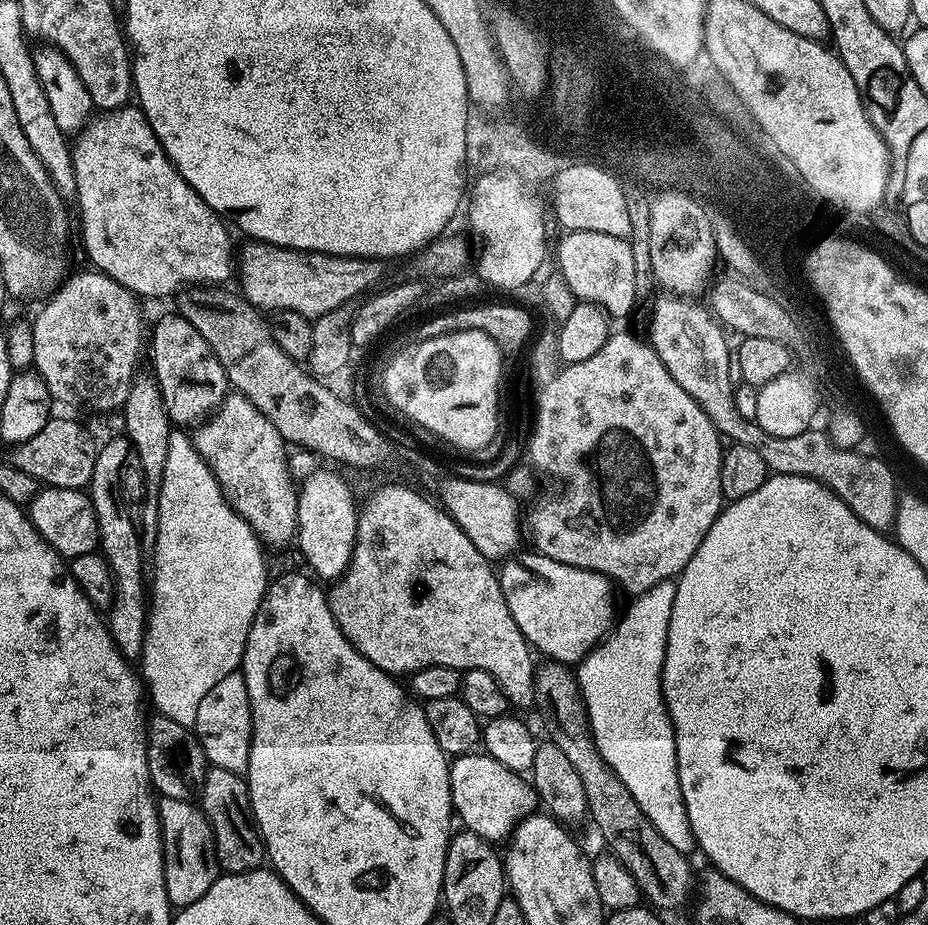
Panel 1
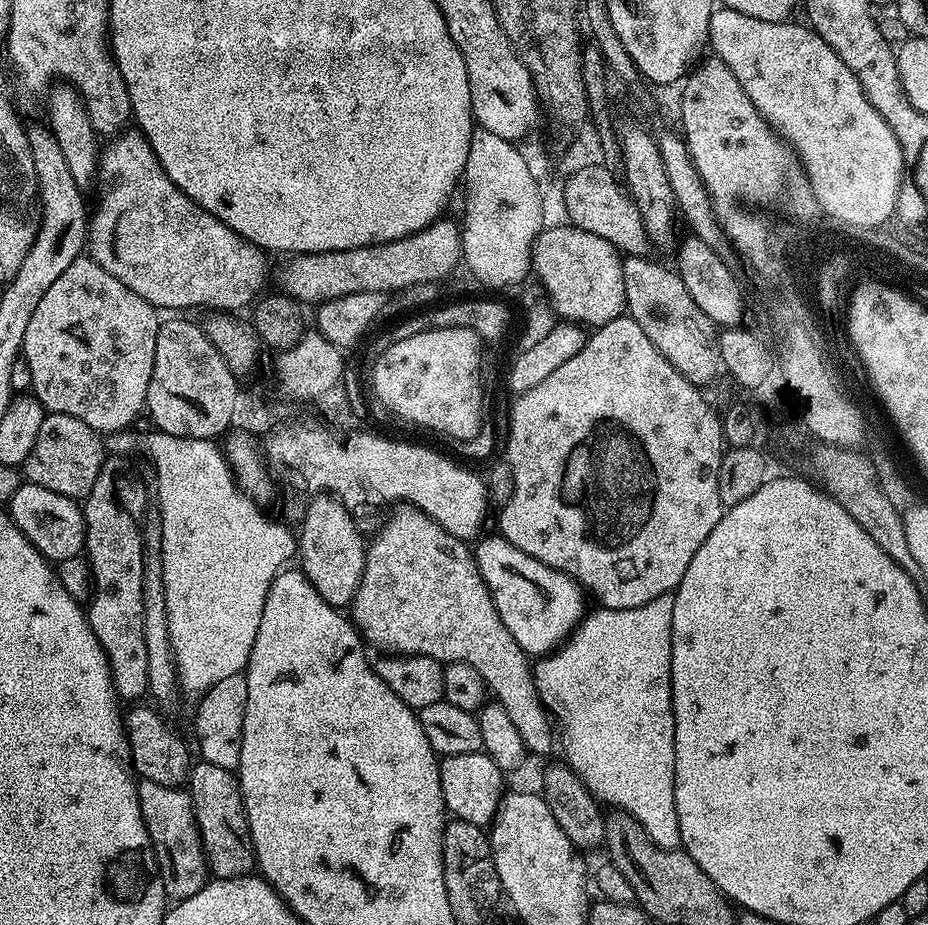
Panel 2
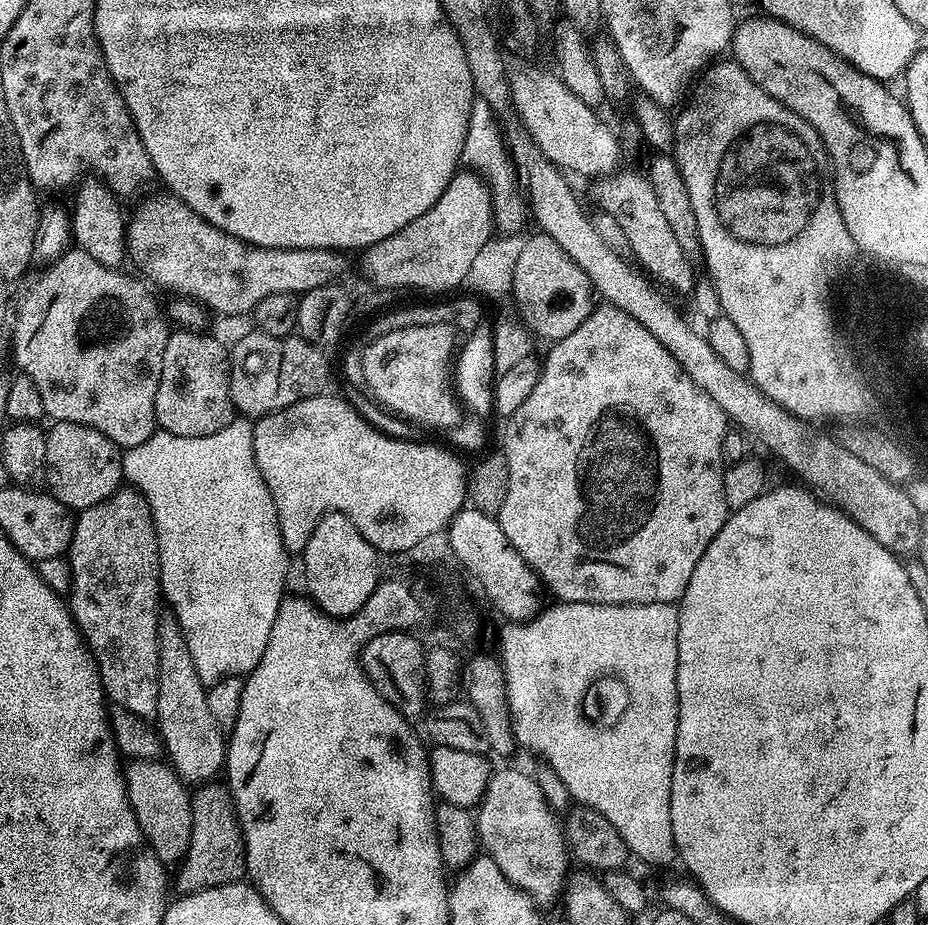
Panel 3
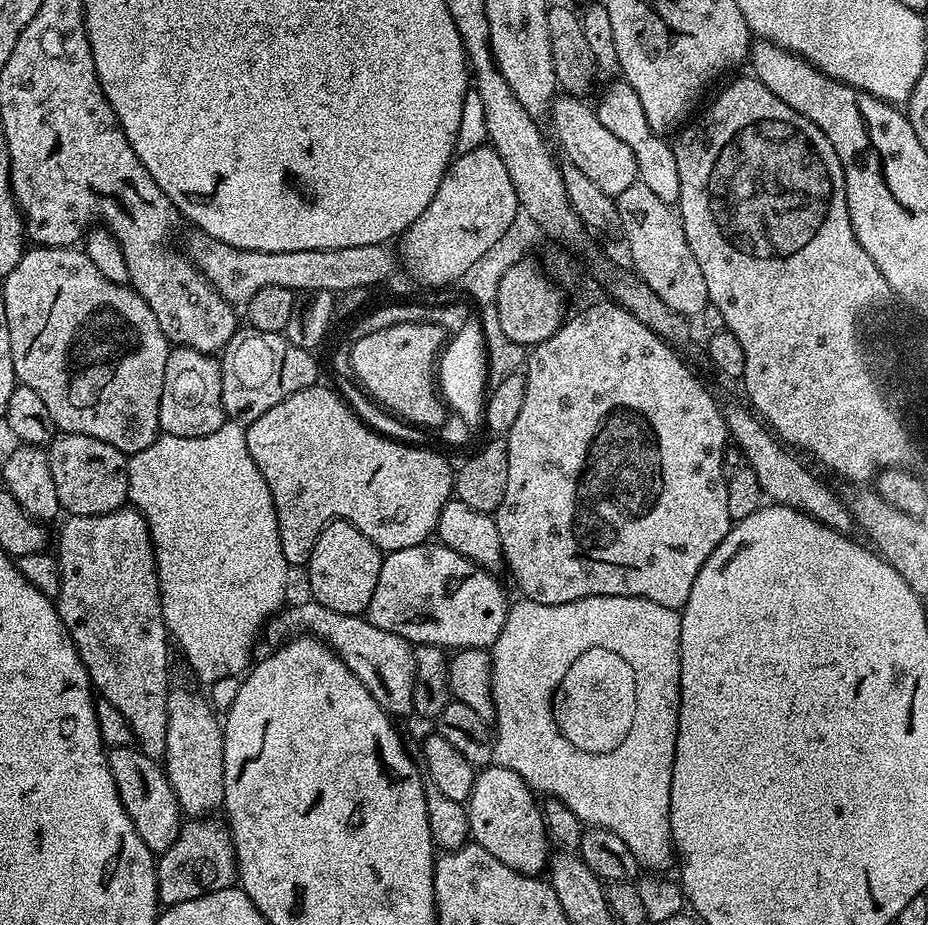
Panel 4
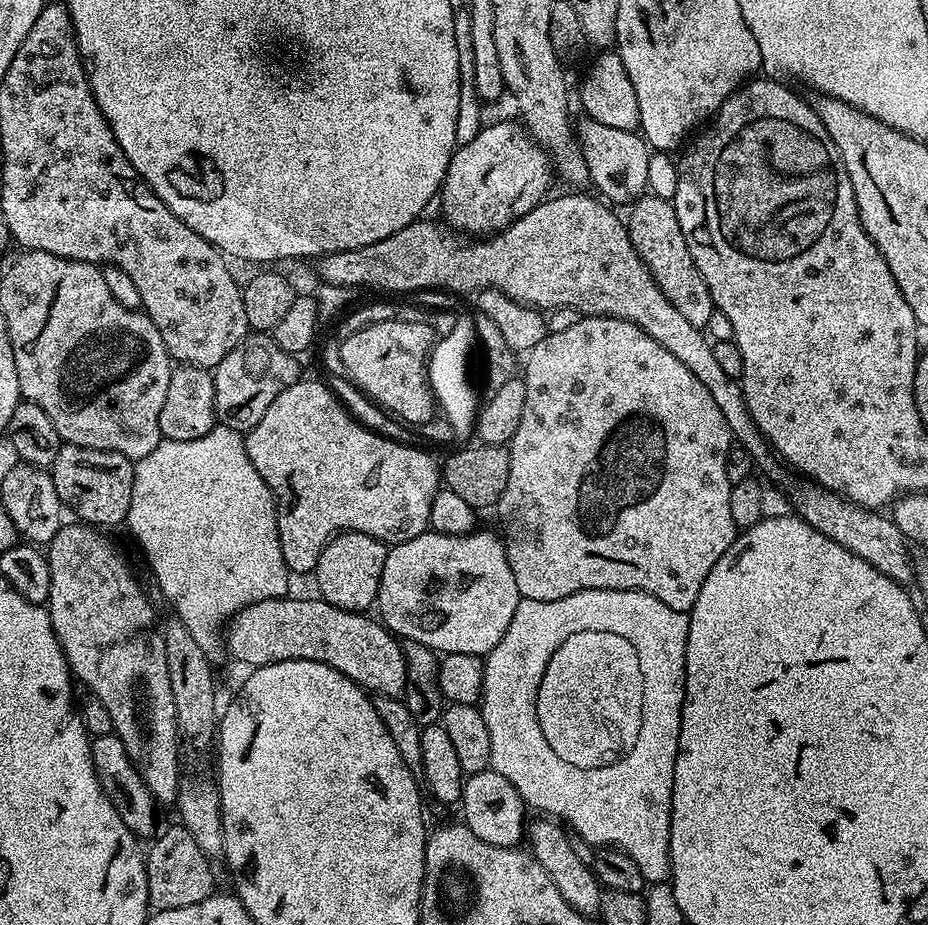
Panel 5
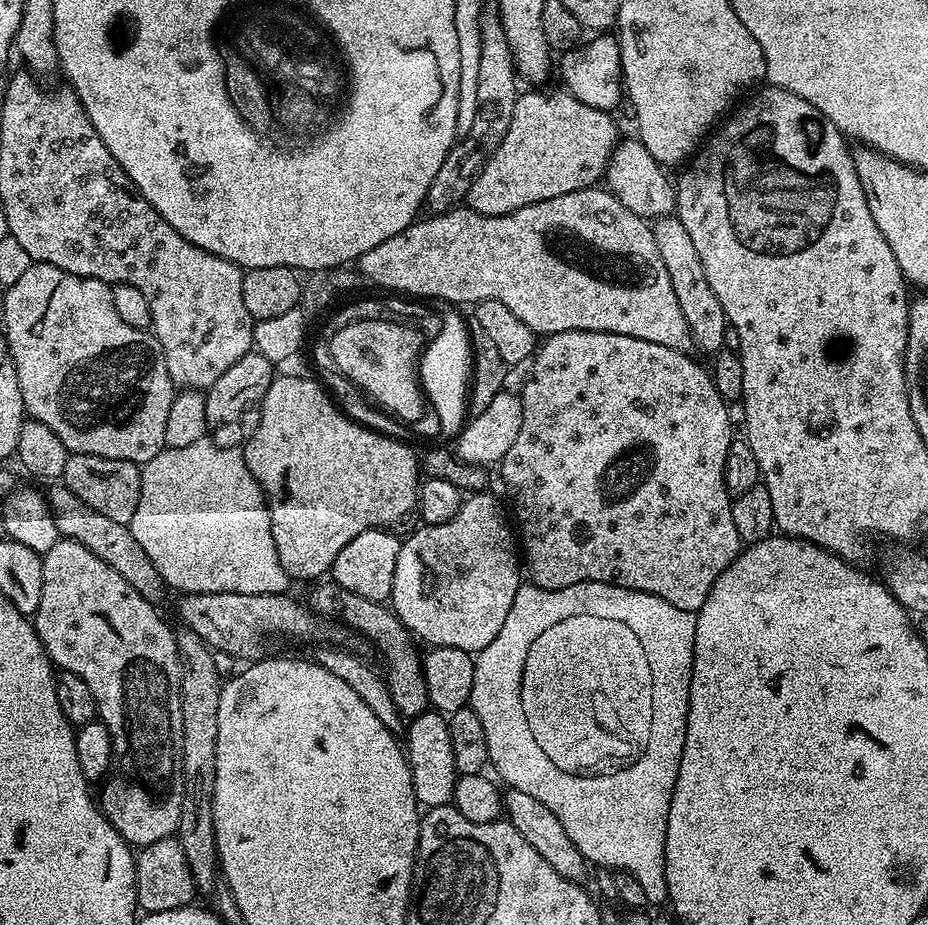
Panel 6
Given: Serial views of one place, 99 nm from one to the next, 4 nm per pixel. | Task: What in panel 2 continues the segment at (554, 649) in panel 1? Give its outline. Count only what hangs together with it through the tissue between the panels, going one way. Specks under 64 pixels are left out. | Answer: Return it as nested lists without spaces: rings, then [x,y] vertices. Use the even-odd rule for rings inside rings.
[[[481,535],[475,541],[474,555],[478,570],[494,598],[498,618],[502,618],[502,626],[514,634],[514,642],[518,642],[529,657],[536,658],[555,649],[569,635],[570,629],[584,619],[586,596],[580,585],[566,574],[538,562],[538,558],[522,554],[522,550],[506,537]]]

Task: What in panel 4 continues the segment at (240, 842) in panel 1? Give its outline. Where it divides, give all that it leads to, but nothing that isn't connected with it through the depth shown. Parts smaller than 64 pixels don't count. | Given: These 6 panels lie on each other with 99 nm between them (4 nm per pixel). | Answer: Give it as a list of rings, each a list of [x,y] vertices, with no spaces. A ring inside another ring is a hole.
[[[192,818],[181,823],[180,837],[176,839],[174,846],[170,846],[170,850],[159,853],[156,862],[156,885],[161,905],[171,906],[197,900],[211,892],[233,887],[237,883],[236,851],[232,845],[232,833],[229,832],[227,823],[220,821],[219,824],[212,819],[216,818]]]

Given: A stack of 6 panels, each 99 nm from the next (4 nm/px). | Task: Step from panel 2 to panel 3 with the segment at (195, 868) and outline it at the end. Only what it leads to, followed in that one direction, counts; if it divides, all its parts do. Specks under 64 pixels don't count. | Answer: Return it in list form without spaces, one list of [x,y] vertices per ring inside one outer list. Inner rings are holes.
[[[132,760],[124,768],[124,781],[130,806],[136,815],[140,835],[165,866],[176,866],[184,859],[192,833],[192,792],[171,763],[154,760]]]

